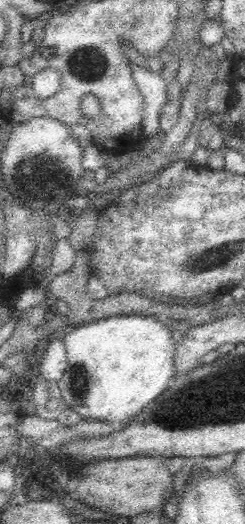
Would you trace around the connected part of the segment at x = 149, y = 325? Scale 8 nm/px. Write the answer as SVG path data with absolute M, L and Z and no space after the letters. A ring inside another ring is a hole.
M139 315L111 316L75 328L68 327L63 339L68 364L58 382L65 406L78 412L84 420L108 422L117 427L135 418L147 404L167 390L175 377L176 343L173 333L167 323Z

